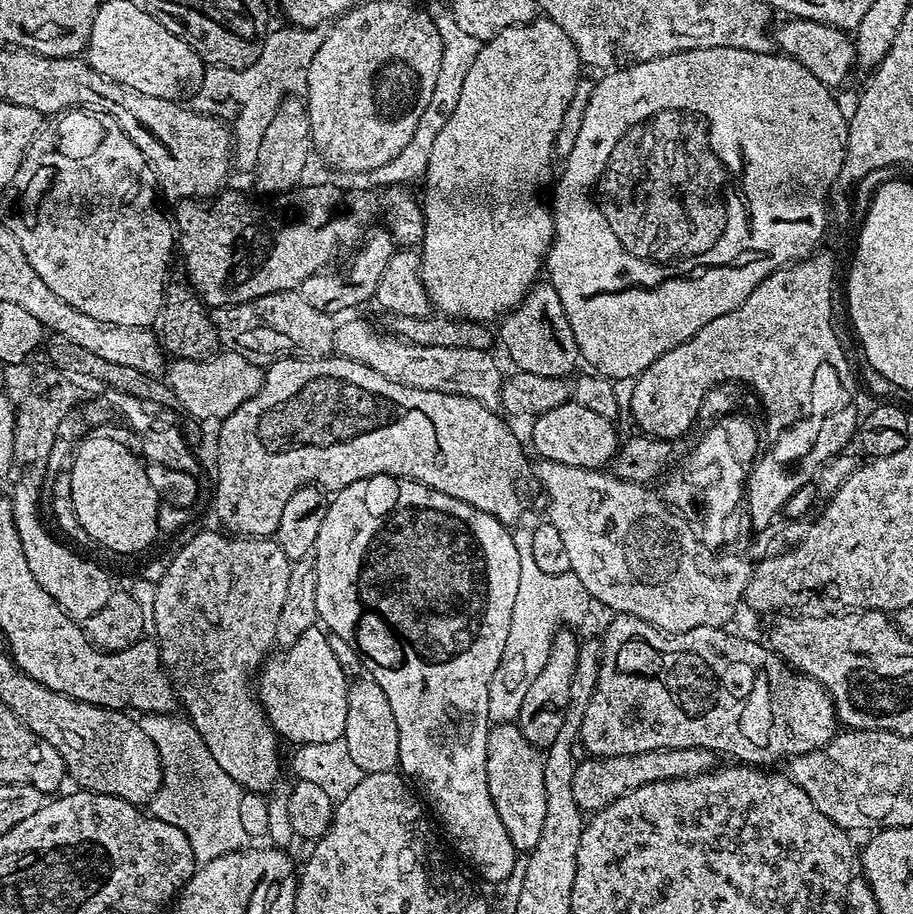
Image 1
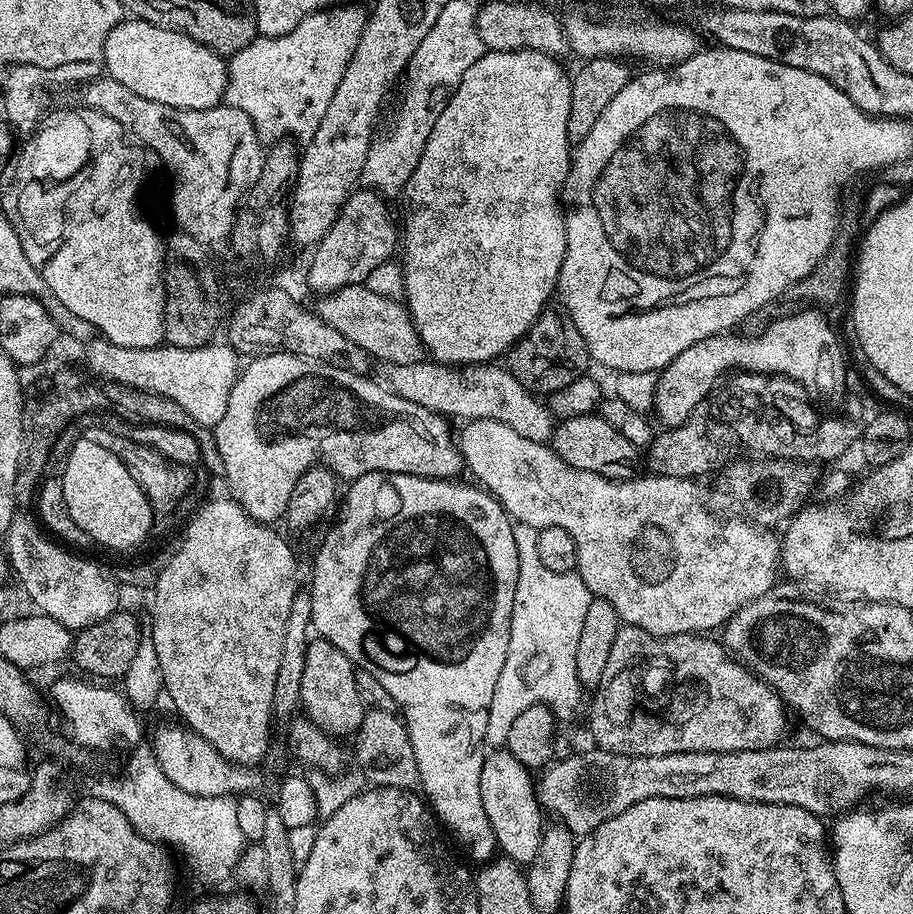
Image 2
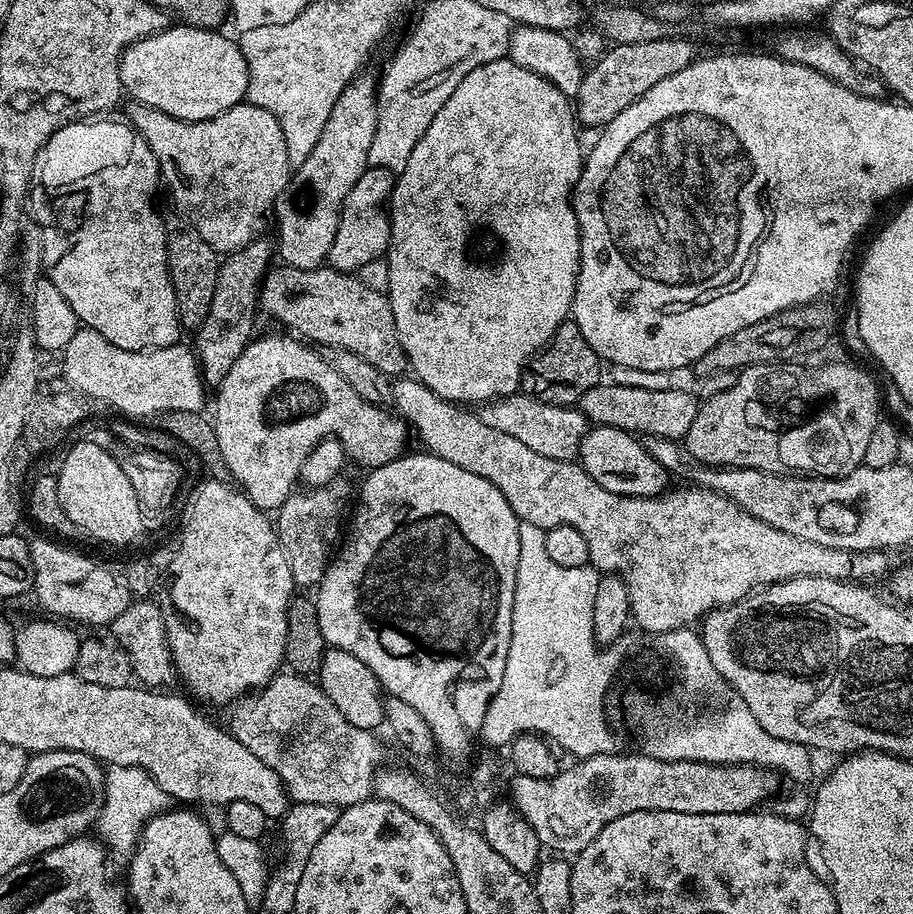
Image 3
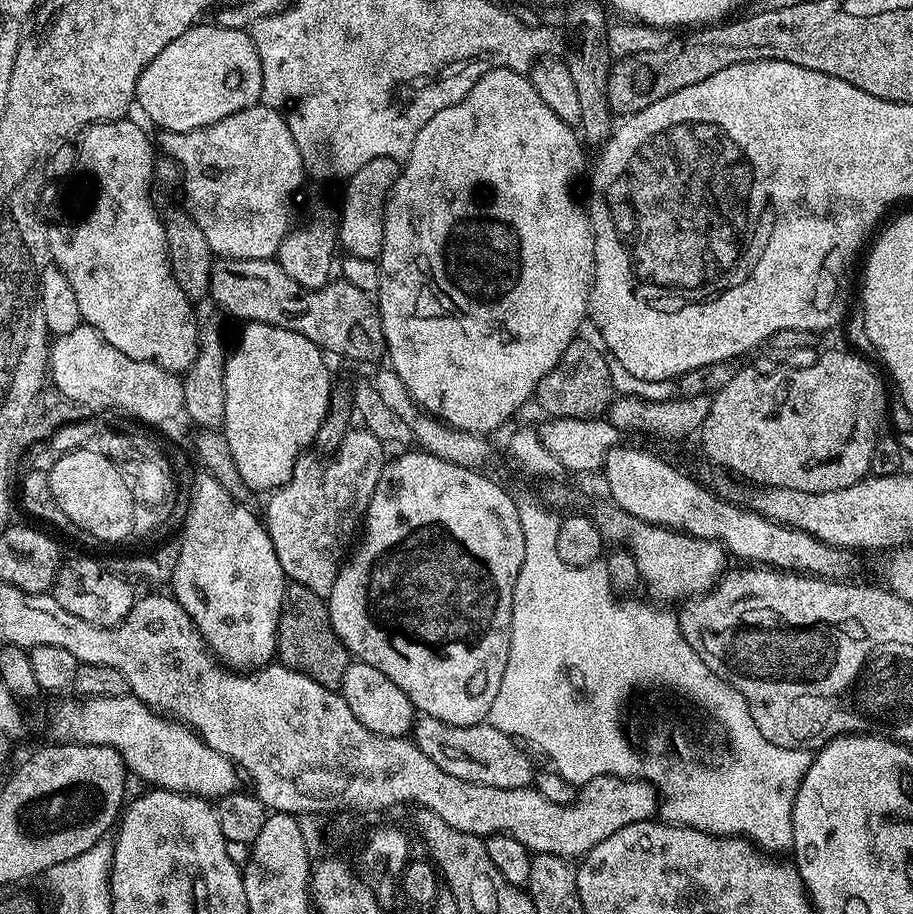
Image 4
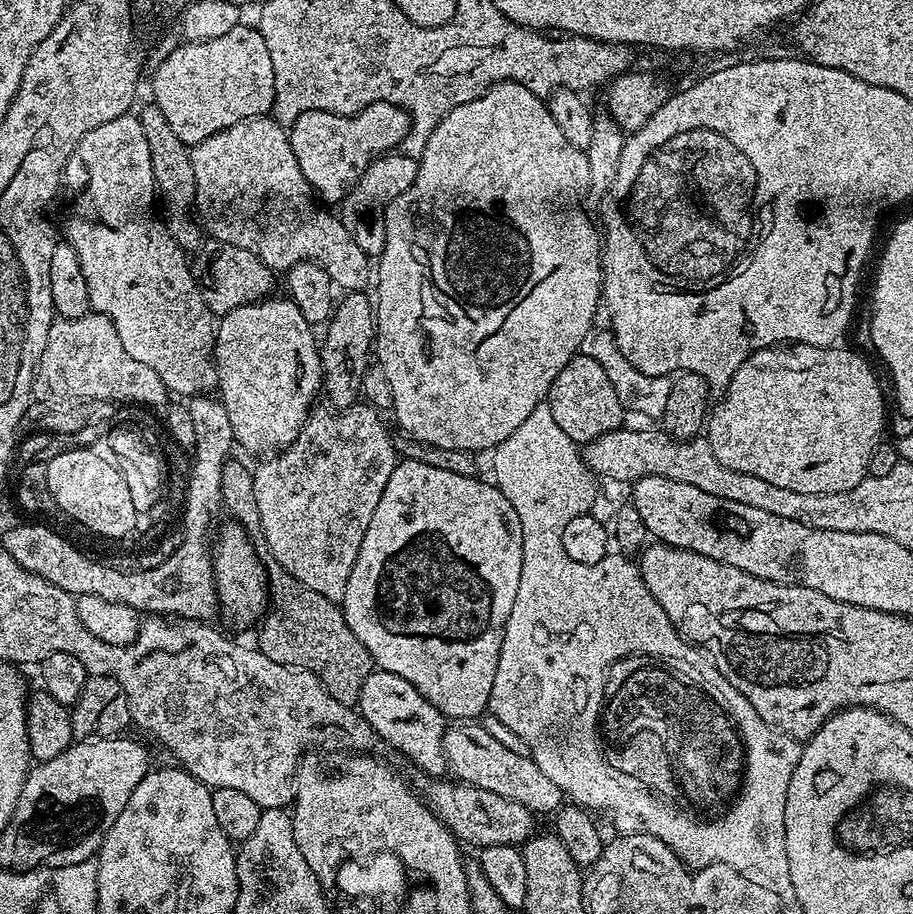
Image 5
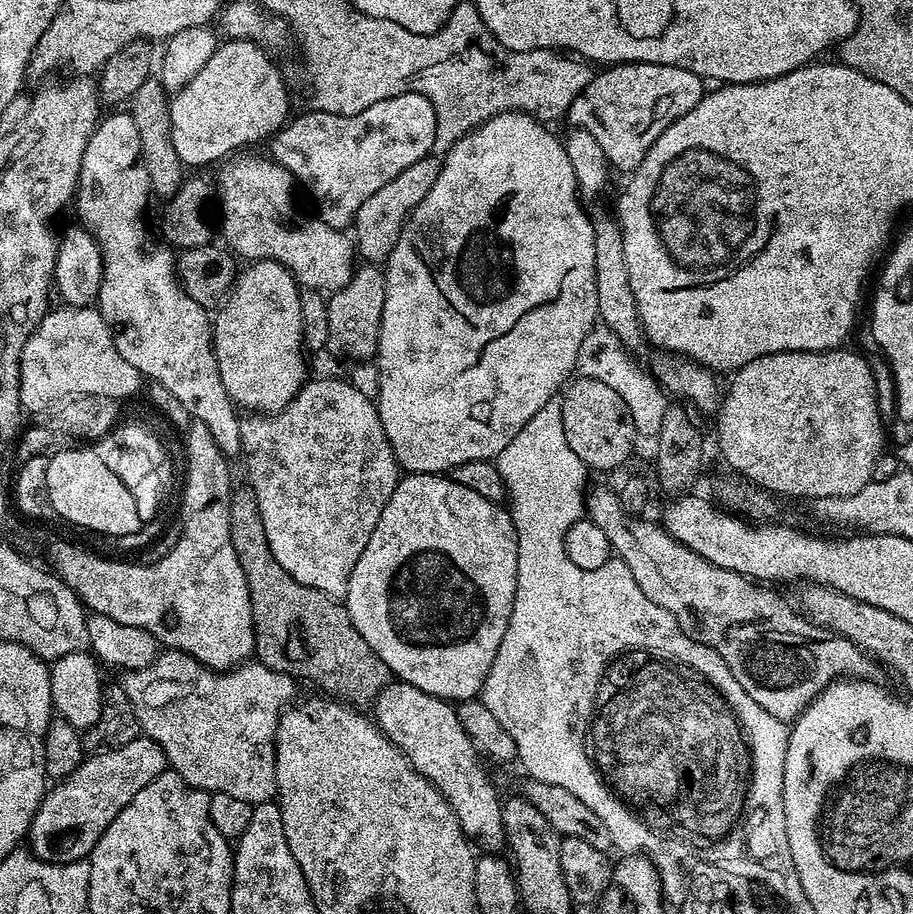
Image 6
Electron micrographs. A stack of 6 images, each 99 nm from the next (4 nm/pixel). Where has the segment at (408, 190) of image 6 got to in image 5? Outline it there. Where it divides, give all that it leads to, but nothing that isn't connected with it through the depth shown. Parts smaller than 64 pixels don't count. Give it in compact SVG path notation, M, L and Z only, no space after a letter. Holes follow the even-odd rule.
M385 154L374 160L364 172L364 177L348 191L338 208L341 222L350 238L369 258L378 258L384 249L384 212L391 200L397 200L414 182L418 174L419 159L403 154Z

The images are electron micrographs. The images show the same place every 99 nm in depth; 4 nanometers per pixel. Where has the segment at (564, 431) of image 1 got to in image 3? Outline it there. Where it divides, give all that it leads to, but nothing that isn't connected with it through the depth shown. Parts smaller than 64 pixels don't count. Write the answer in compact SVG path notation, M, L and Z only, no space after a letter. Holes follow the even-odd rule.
M608 425L589 427L580 443L578 463L598 486L606 486L606 490L614 494L659 496L669 487L670 474L657 460L650 458L643 443L633 433Z

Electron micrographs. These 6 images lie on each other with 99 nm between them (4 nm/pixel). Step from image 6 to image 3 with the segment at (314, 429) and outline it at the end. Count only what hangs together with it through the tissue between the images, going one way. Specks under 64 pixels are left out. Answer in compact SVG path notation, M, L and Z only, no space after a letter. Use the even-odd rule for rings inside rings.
M337 478L321 488L293 491L288 501L275 513L276 532L280 536L286 562L290 562L293 585L300 587L301 584L309 590L315 589L326 574L334 556L334 549L341 539L340 523L344 520L344 511L347 508L349 511L348 495L351 492L353 495L354 488L351 488L344 478Z

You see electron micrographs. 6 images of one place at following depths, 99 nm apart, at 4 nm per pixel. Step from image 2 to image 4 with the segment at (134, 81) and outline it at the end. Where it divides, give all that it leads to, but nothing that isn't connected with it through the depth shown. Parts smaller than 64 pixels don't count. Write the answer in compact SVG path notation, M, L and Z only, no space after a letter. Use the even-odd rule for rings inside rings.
M198 22L193 28L186 30L186 34L182 34L181 36L173 35L171 39L165 43L162 52L146 65L138 78L136 104L138 108L141 108L141 110L157 124L157 129L166 132L189 132L190 130L198 130L199 128L210 126L230 114L238 114L238 110L246 110L250 105L260 100L260 95L262 94L262 62L258 62L258 52L254 46L251 35L243 28L228 29L217 22L211 22L211 24L204 23L205 22Z

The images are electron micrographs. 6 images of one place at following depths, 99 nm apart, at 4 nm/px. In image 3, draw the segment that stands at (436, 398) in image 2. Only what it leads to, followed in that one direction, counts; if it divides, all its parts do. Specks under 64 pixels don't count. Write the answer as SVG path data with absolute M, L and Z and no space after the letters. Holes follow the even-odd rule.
M523 394L501 396L499 400L481 407L478 415L482 422L486 422L486 426L494 426L494 430L502 430L502 434L518 438L518 442L530 446L530 450L555 460L572 460L579 453L582 438L590 427L589 420L576 406L547 404Z

